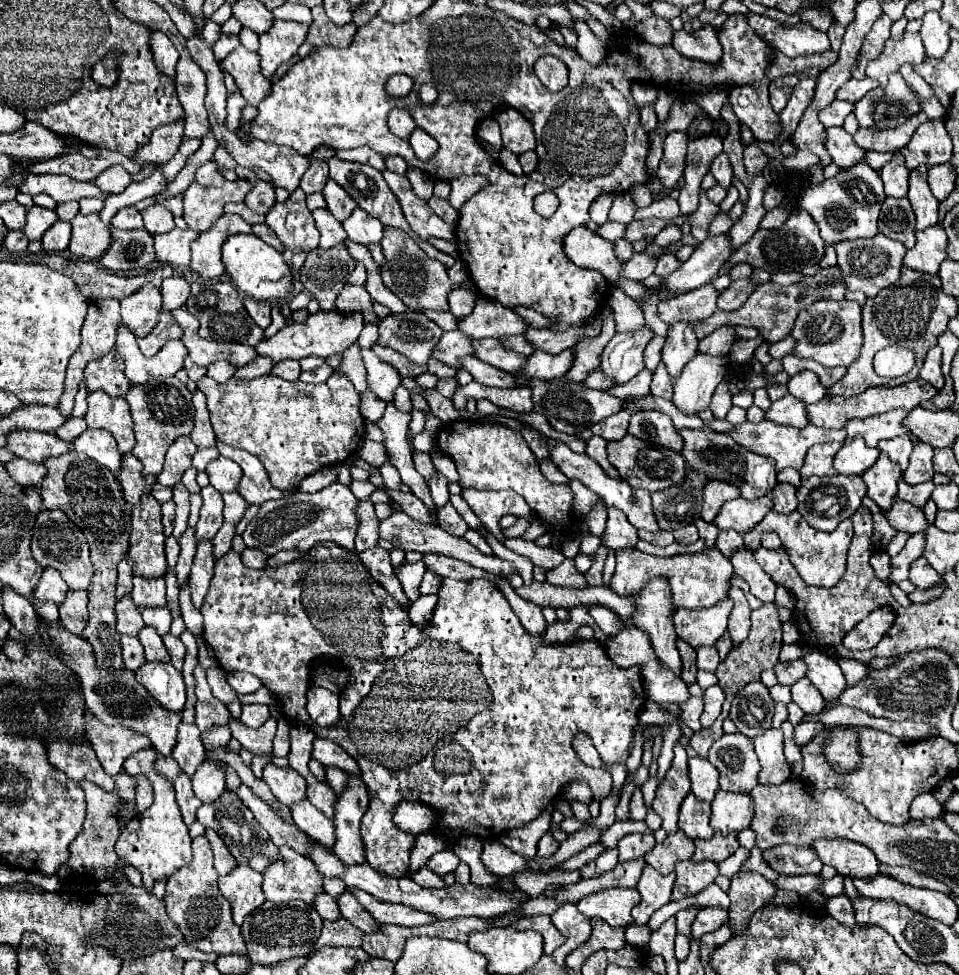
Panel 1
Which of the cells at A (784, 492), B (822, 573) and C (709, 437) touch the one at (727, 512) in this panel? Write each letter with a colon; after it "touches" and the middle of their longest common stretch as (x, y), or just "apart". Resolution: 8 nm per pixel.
A: touches (772, 501)
B: touches (758, 523)
C: touches (752, 499)

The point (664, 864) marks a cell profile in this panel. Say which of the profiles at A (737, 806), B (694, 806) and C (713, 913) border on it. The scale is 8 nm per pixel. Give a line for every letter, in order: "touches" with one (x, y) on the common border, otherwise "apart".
A: apart
B: touches (685, 834)
C: apart

